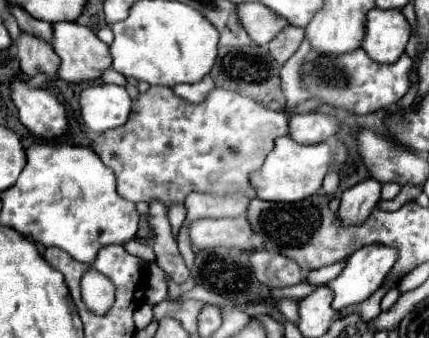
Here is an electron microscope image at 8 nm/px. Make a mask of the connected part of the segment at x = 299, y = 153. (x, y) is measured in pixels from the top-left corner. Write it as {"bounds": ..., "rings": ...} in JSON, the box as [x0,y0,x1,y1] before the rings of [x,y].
{"bounds":[251,136,347,202],"rings":[[[281,136],[275,142],[273,152],[267,156],[261,170],[257,170],[251,176],[251,184],[257,190],[257,196],[261,200],[273,200],[273,202],[299,202],[301,198],[309,198],[319,192],[323,178],[327,174],[327,168],[335,168],[341,172],[341,168],[347,162],[347,146],[341,140],[335,142],[319,142],[319,144],[297,144],[291,136]]]}

